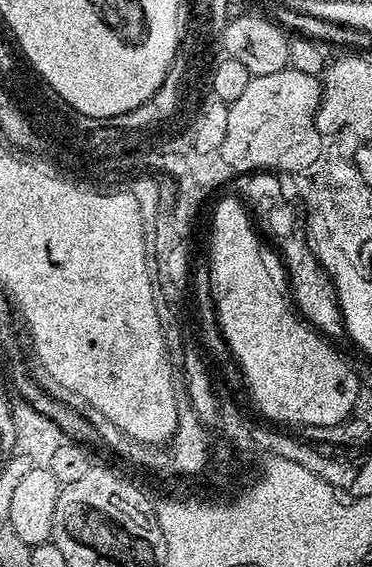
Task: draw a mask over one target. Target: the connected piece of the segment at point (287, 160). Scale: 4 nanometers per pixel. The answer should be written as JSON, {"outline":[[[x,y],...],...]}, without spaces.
{"outline":[[[291,67],[278,70],[278,74],[252,77],[242,95],[233,104],[227,105],[226,138],[218,153],[219,159],[224,159],[236,174],[247,174],[257,170],[275,170],[280,174],[303,173],[304,168],[310,166],[314,158],[318,158],[322,147],[322,133],[316,127],[316,112],[320,108],[321,99],[321,81]]]}

